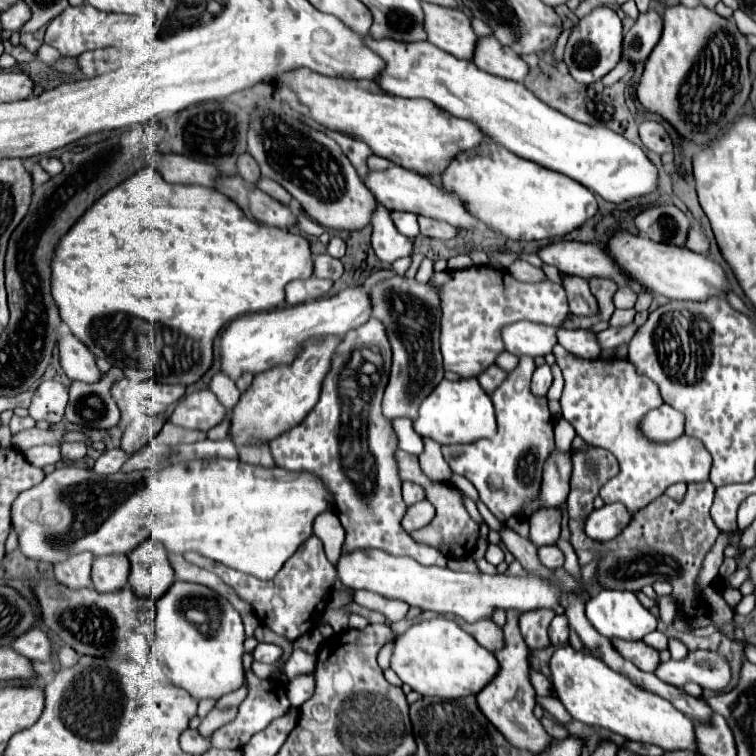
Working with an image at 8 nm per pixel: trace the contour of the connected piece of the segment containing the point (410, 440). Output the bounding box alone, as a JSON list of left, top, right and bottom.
[391,419,423,455]

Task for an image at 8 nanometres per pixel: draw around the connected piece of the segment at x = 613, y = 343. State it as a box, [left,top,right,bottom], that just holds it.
[597,323,637,349]

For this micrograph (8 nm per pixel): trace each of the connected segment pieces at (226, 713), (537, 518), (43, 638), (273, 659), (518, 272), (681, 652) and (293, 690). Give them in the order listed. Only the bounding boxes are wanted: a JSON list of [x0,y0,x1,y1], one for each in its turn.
[[199,707,235,735],[529,509,559,547],[13,627,53,661],[253,643,283,663],[511,259,547,283],[669,639,687,661],[287,675,313,701]]

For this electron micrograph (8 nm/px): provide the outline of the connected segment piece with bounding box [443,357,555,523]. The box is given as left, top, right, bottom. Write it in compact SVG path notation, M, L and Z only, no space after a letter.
M519 357L519 363L491 395L497 411L497 433L491 439L479 439L469 445L443 445L443 457L453 471L467 475L479 491L479 499L503 523L521 513L525 499L533 499L541 487L543 463L553 451L553 421L545 397L533 395L529 383L535 371L531 357Z

